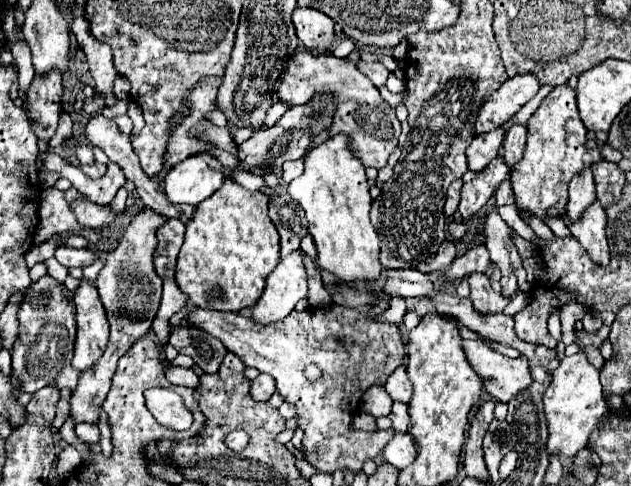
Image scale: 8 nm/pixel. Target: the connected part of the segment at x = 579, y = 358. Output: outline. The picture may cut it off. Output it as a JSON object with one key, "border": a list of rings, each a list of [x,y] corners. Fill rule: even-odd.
{"border":[[[578,351],[560,361],[560,367],[552,375],[552,383],[544,393],[544,413],[548,419],[548,443],[550,455],[576,455],[576,451],[588,445],[588,435],[596,429],[598,421],[608,411],[608,403],[602,395],[600,373],[588,363],[586,353]]]}

